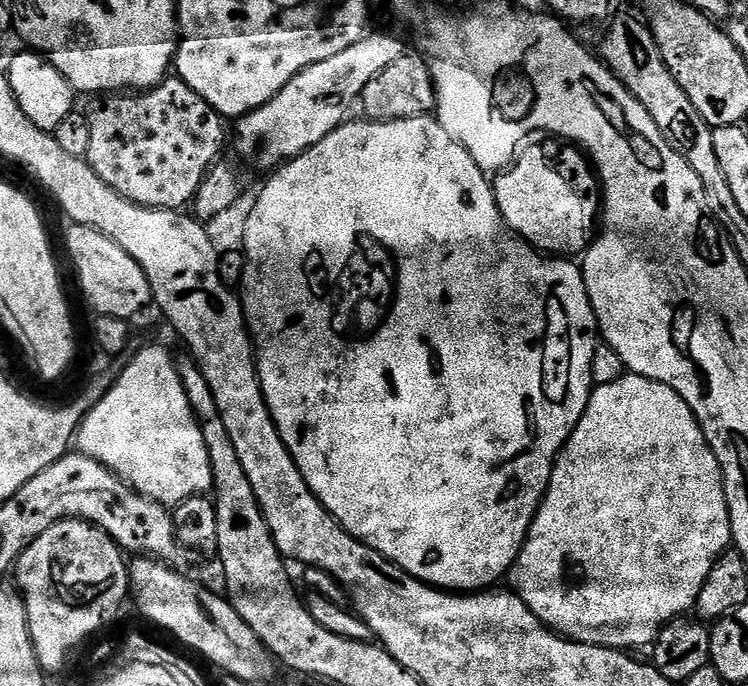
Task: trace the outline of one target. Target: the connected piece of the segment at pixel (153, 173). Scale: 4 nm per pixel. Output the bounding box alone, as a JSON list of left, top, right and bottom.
[86,78,225,210]

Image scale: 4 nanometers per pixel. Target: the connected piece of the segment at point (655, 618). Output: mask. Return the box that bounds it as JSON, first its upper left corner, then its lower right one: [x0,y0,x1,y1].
[510,374,732,649]

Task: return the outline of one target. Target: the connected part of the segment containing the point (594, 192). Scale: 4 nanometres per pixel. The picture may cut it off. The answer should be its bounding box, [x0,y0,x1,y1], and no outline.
[495,138,602,258]

